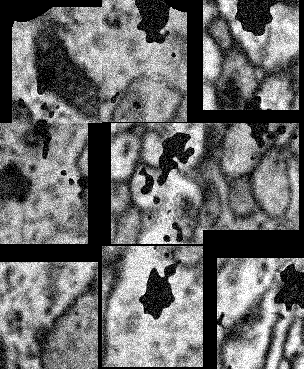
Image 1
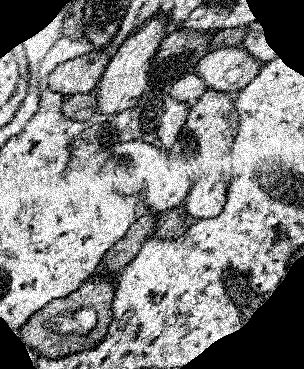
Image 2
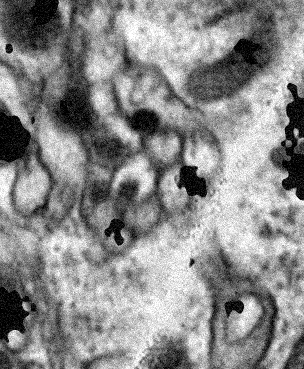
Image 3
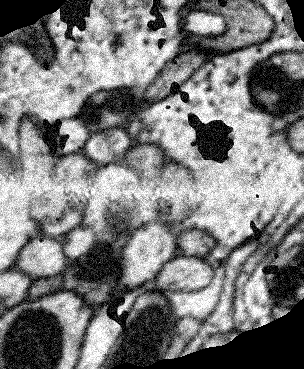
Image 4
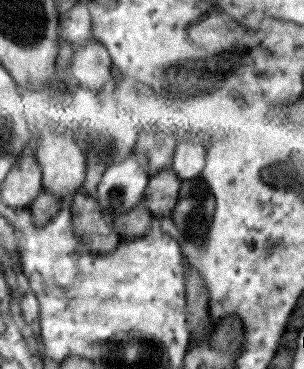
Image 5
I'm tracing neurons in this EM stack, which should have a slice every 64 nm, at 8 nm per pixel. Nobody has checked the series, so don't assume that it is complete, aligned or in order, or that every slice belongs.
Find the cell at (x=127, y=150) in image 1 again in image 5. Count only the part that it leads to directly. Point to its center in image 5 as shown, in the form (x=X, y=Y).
(x=188, y=160)

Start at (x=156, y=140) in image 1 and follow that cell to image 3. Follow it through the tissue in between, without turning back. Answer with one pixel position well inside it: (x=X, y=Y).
(x=164, y=148)

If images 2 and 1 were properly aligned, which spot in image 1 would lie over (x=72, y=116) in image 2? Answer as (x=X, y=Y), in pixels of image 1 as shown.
(x=239, y=217)

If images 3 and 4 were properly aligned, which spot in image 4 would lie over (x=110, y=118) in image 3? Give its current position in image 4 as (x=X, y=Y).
(x=86, y=232)

